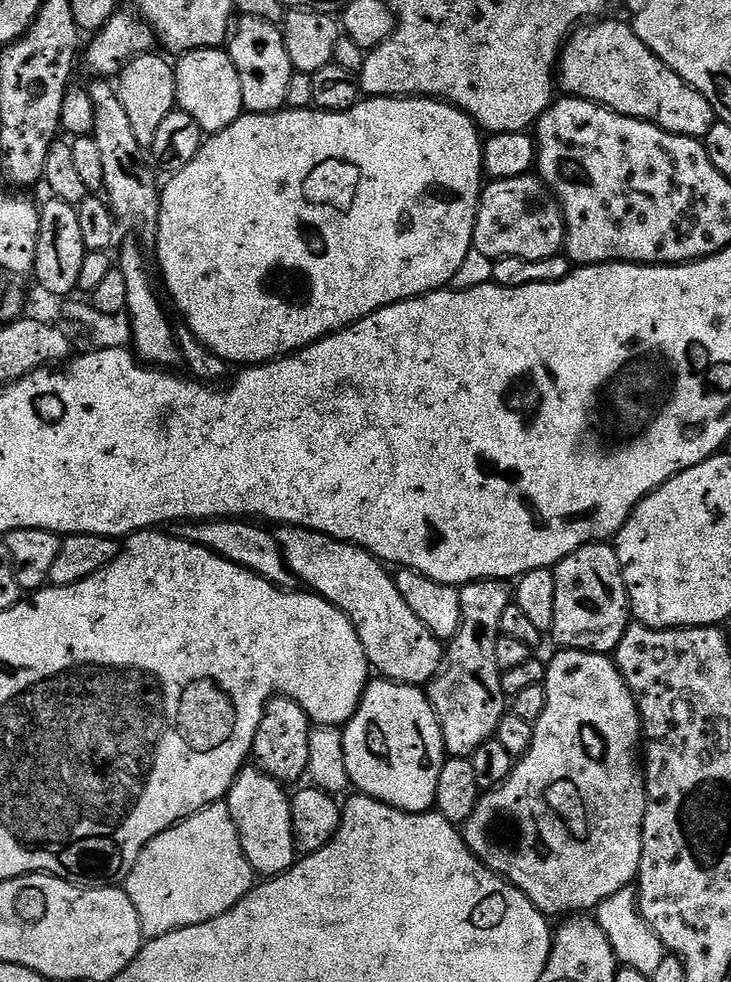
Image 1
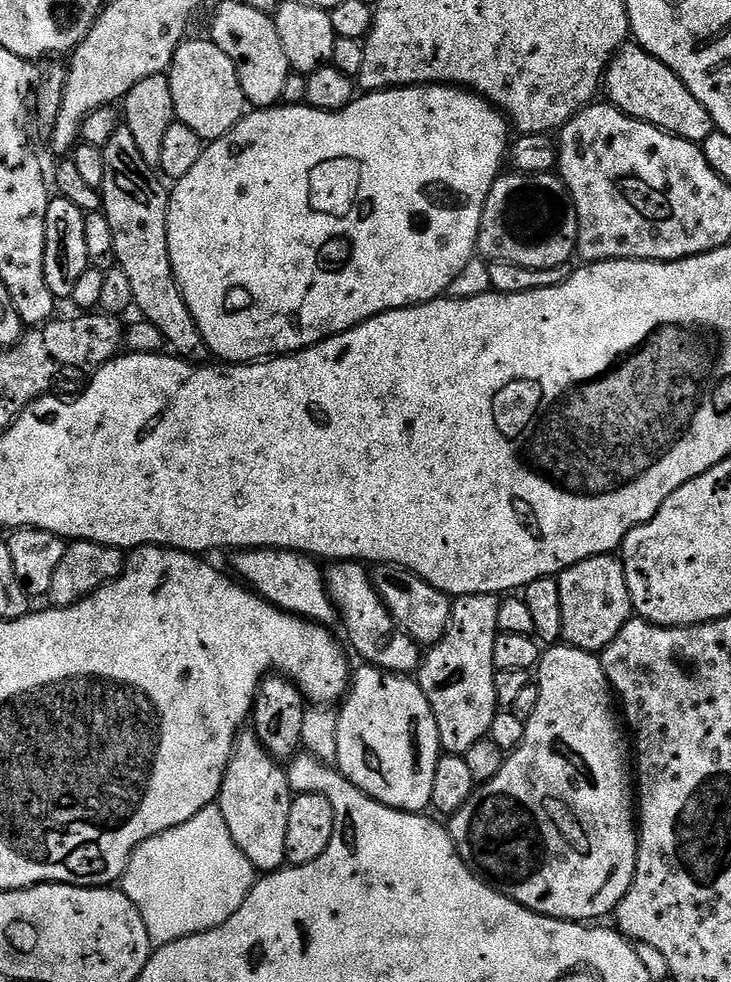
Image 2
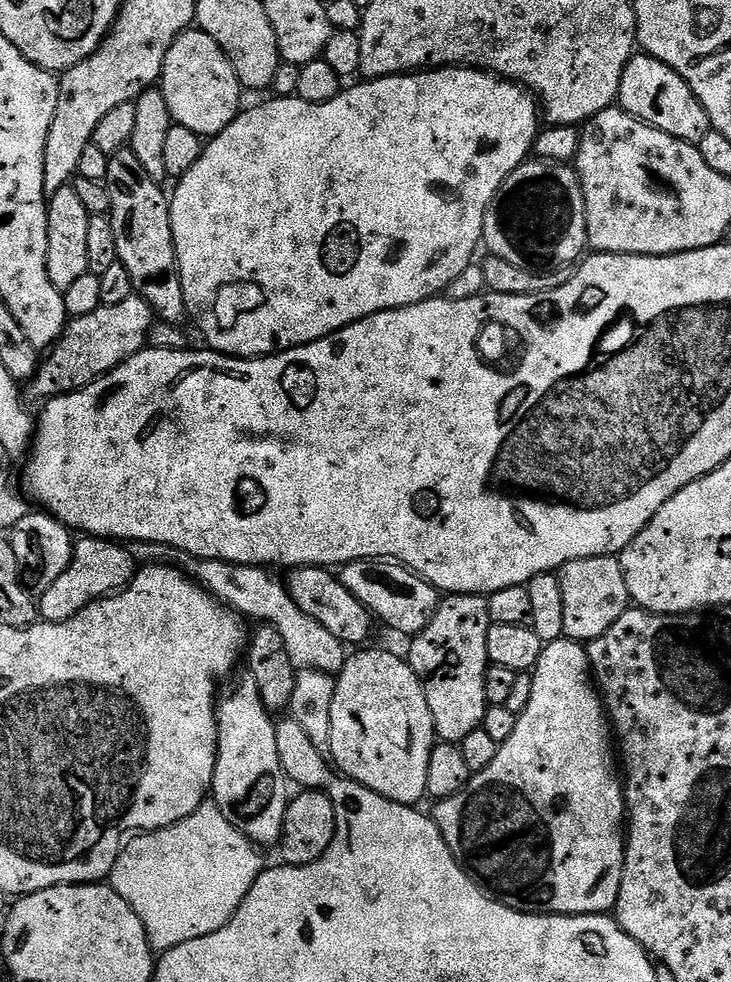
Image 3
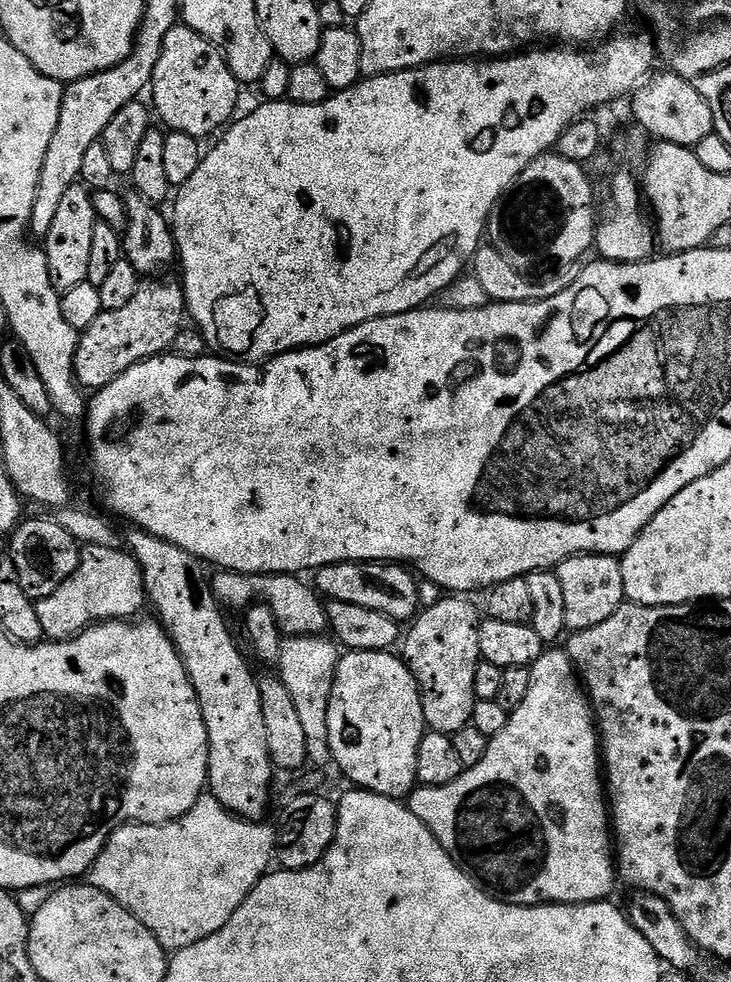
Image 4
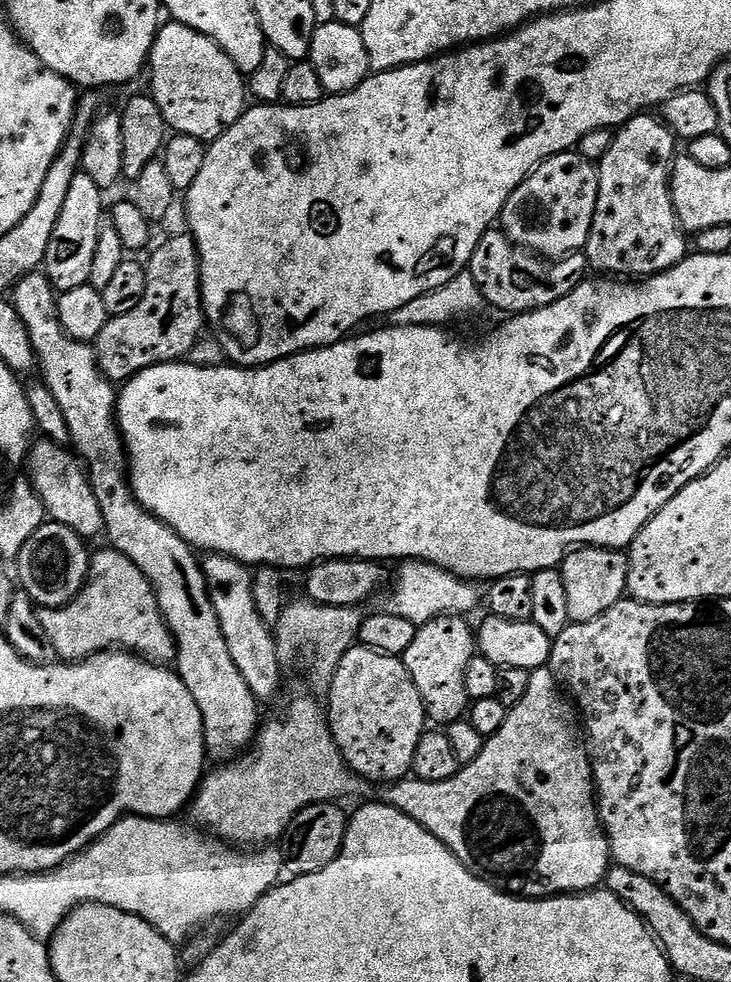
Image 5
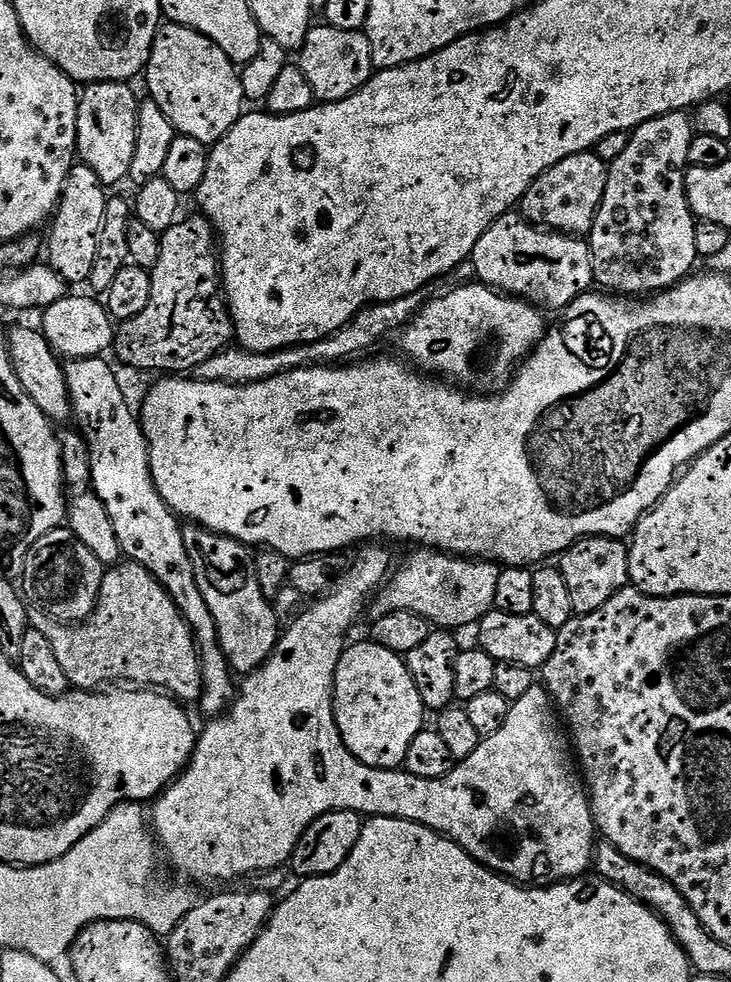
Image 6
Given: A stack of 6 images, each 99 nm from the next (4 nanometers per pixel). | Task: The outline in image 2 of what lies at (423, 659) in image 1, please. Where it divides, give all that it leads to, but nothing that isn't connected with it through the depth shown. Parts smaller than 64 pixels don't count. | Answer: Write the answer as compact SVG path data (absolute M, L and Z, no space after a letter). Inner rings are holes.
M336 562L329 568L332 569L324 572L324 584L336 607L339 623L344 623L344 632L352 643L351 651L356 651L365 665L381 668L384 672L415 673L422 659L421 645L396 625L388 607L374 590L369 569L360 562Z

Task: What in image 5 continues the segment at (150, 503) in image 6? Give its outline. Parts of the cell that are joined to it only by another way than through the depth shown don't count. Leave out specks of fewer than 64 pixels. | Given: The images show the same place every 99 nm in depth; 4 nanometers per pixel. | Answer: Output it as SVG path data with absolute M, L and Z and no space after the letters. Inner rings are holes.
M33 274L28 279L21 280L10 296L11 303L16 305L26 330L30 330L30 342L34 346L38 372L44 375L41 376L42 382L48 387L50 394L54 394L58 406L62 406L62 415L65 416L66 426L70 430L71 447L87 471L88 481L94 490L94 498L98 498L98 510L102 510L104 523L103 535L108 536L107 543L111 547L117 552L126 554L126 558L130 558L130 562L134 562L134 566L138 566L138 570L146 574L150 586L156 592L164 621L168 623L172 637L176 640L174 671L180 675L182 682L186 682L186 690L194 694L194 702L198 710L202 710L204 746L207 755L211 759L213 756L216 762L231 761L239 757L255 741L257 731L262 724L261 705L250 690L250 686L246 686L246 678L242 678L242 670L238 670L238 666L234 666L234 658L230 658L230 649L226 647L222 626L218 626L218 614L214 614L214 602L208 593L208 580L204 576L197 553L174 529L166 526L166 522L147 512L136 501L136 495L132 493L132 486L128 482L124 442L120 439L120 430L116 422L117 385L102 374L96 361L95 347L83 340L70 338L70 334L62 330L62 322L58 318L57 299L56 289L43 274Z

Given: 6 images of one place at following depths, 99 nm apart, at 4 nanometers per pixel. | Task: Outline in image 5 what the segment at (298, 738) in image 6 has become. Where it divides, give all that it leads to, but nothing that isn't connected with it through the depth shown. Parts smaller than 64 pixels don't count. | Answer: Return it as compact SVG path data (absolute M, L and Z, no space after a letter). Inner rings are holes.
M551 667L537 668L533 672L530 678L530 690L526 690L526 698L522 698L522 702L518 702L518 706L510 709L502 730L498 730L498 734L485 739L482 754L478 754L478 758L474 758L474 762L463 765L460 772L454 774L454 778L446 778L446 782L426 782L415 778L405 778L399 782L389 783L385 788L388 789L382 796L383 803L390 804L402 814L414 818L414 822L418 822L430 834L437 836L475 876L481 876L489 884L510 896L547 898L591 892L599 889L604 883L604 876L607 874L612 860L612 849L608 846L604 825L600 822L596 786L592 779L592 764L588 760L586 740L582 735L577 713L574 711L569 697L562 691L562 685ZM296 700L285 710L284 716L267 724L268 721L257 731L248 758L221 763L205 775L190 805L190 813L197 825L236 846L271 845L287 833L292 819L303 808L311 804L343 801L343 796L354 791L358 783L356 773L349 769L340 747L336 745L332 725L321 705L319 708L312 700Z

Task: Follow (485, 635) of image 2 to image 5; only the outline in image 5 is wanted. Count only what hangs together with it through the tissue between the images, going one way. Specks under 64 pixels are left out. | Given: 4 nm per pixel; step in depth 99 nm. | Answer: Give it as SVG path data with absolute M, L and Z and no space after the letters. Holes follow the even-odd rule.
M439 616L438 618L434 618L430 622L426 622L425 624L419 625L416 629L416 633L414 634L414 642L410 642L410 650L406 650L402 657L404 665L406 666L406 670L410 674L410 678L414 678L414 686L418 686L418 694L422 698L422 702L424 703L424 714L425 717L429 721L432 720L433 725L436 726L447 726L455 722L455 720L463 720L465 719L466 713L470 708L470 701L468 695L466 694L466 666L470 666L470 662L472 661L472 657L477 655L478 649L476 646L476 634L473 628L473 625L468 625L469 621L465 619L463 616Z

